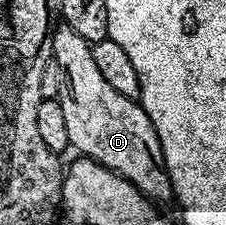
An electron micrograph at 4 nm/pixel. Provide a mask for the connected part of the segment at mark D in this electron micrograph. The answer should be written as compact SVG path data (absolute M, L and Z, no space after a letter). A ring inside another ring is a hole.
M54 27L51 32L51 60L55 68L57 64L59 88L56 100L63 106L70 149L131 182L152 201L170 199L173 187L159 146L159 134L155 134L155 126L151 126L151 118L147 118L140 103L119 94L119 90L103 78L99 66L95 66L93 45L79 38L75 30Z

